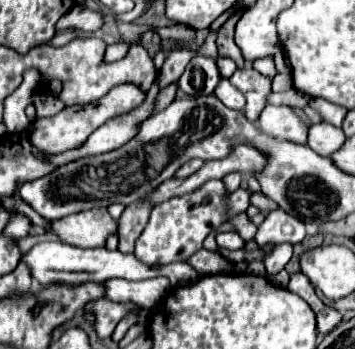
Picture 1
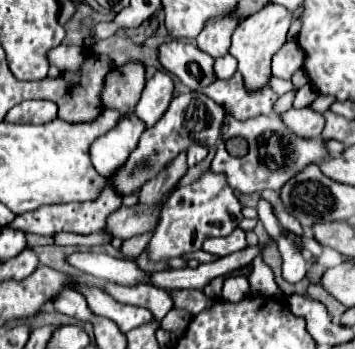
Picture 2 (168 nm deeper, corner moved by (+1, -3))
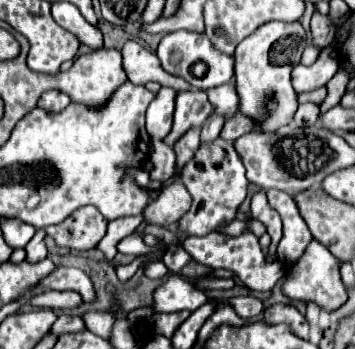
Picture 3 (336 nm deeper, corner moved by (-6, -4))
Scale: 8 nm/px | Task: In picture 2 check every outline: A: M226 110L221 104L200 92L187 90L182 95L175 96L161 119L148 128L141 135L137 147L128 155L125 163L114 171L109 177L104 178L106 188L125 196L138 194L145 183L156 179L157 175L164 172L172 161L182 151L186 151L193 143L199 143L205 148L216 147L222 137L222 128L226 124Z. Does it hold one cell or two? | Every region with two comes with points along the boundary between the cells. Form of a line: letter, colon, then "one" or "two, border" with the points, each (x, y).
A: one

